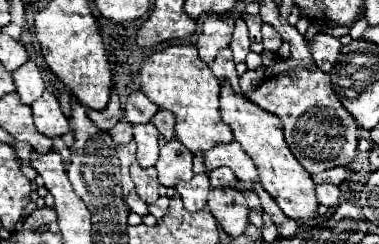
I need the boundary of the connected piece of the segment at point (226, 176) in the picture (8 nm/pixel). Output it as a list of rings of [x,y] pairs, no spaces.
[[[214,168],[212,172],[208,172],[210,176],[210,184],[216,188],[224,188],[224,186],[232,186],[236,188],[236,178],[234,172],[230,168]]]

